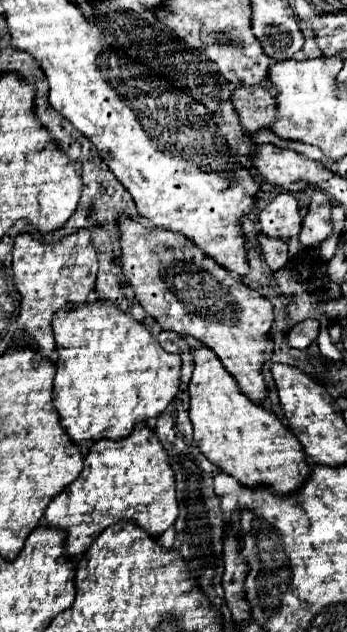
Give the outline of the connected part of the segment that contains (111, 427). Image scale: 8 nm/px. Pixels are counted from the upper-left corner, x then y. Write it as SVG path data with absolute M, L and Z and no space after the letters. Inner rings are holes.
M107 299L69 305L57 311L53 317L53 333L59 353L53 405L59 411L61 425L69 437L83 449L91 447L98 439L127 437L135 423L157 417L179 391L181 357L167 353L143 323L125 315L115 303Z

